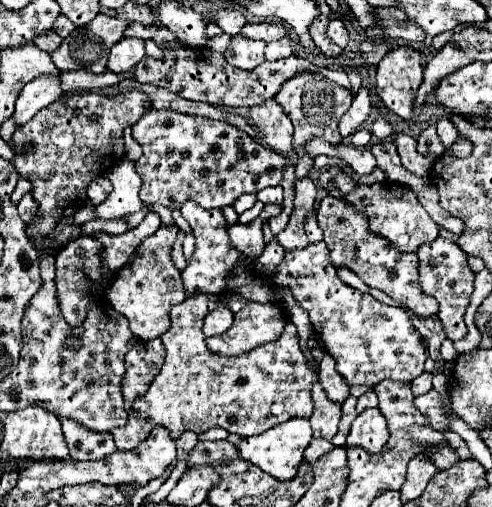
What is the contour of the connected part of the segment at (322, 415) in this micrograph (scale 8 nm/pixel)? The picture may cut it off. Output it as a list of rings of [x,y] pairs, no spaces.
[[[315,384],[313,390],[313,402],[315,402],[315,410],[311,420],[311,428],[313,428],[313,438],[327,438],[331,440],[337,432],[337,424],[341,420],[341,404],[333,404],[325,390],[321,388],[321,384]]]

